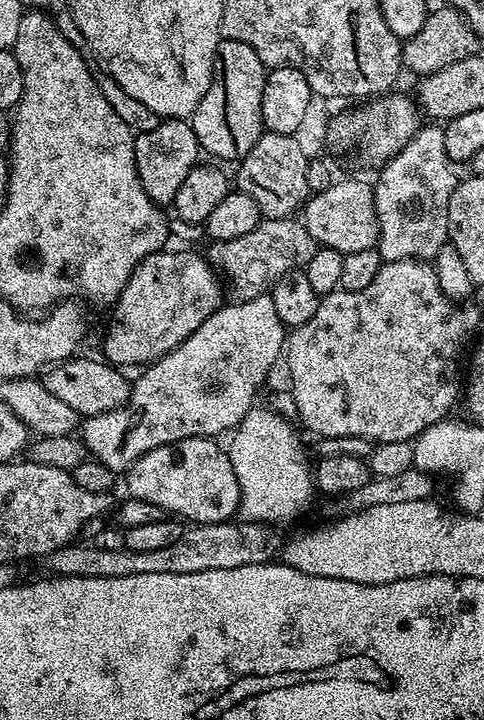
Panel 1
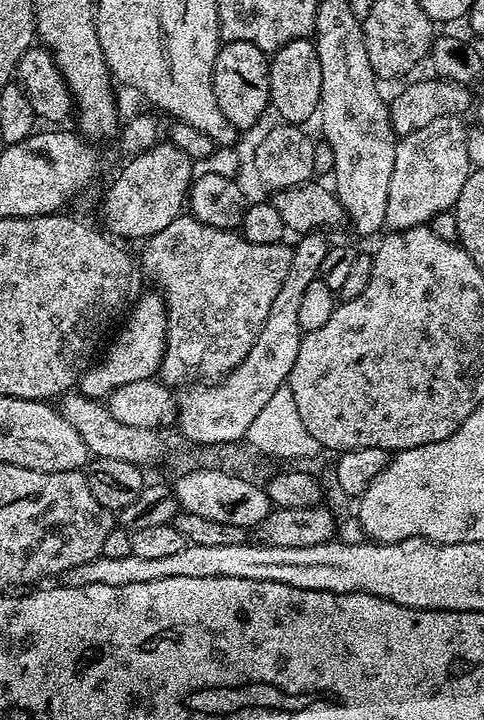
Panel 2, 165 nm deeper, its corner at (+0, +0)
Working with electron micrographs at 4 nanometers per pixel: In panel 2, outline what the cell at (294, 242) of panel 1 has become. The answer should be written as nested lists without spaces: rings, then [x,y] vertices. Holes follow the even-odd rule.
[[[182,214],[166,230],[158,230],[158,234],[149,236],[143,245],[144,253],[138,256],[138,264],[144,267],[144,272],[153,280],[160,295],[163,296],[164,309],[168,313],[168,333],[165,336],[165,352],[161,359],[159,379],[169,386],[187,385],[189,382],[216,382],[233,372],[250,354],[252,344],[258,338],[266,318],[270,318],[270,306],[274,306],[274,298],[278,298],[278,290],[282,290],[282,282],[286,282],[286,270],[290,270],[291,247],[287,243],[263,244],[262,242],[246,242],[239,231],[226,228],[215,228],[198,222],[190,214]]]

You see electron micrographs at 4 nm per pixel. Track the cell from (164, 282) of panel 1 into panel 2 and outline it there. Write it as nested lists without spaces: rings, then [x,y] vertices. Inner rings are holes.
[[[151,290],[142,295],[131,308],[128,316],[123,317],[123,324],[109,344],[102,360],[89,365],[78,381],[79,391],[92,399],[105,399],[110,393],[127,383],[153,379],[160,369],[165,352],[165,336],[168,333],[168,313],[164,309],[163,296]]]

